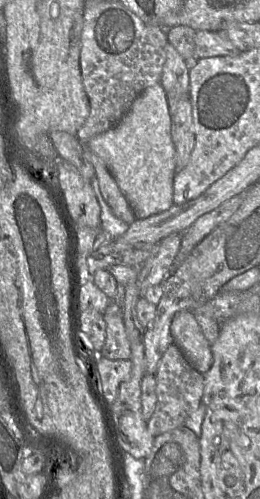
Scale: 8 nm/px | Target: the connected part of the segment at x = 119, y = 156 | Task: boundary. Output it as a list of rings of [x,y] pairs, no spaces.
[[[161,83],[143,90],[118,124],[91,138],[88,146],[114,176],[136,220],[159,214],[174,205],[176,150],[170,132],[168,98]]]

